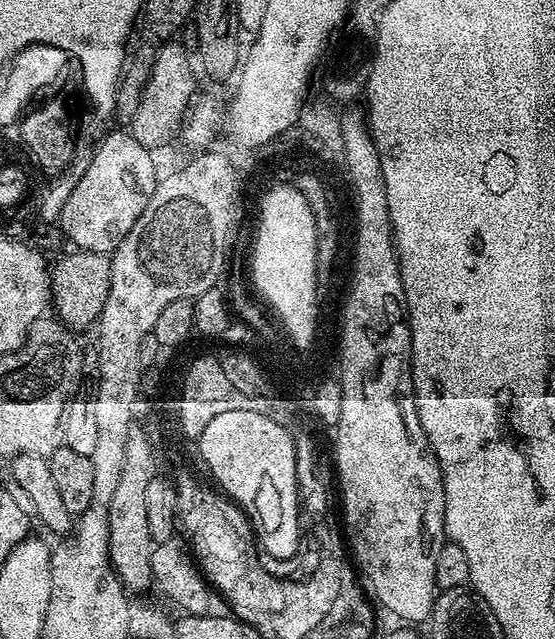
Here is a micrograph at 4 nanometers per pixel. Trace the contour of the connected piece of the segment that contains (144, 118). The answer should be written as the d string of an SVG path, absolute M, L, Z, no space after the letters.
M164 42L159 45L160 53L155 53L152 73L144 87L138 110L130 117L133 138L150 150L157 150L156 148L170 143L175 138L176 127L179 124L181 127L186 109L193 99L192 91L196 88L196 76L192 73L188 52L182 45L176 43Z

